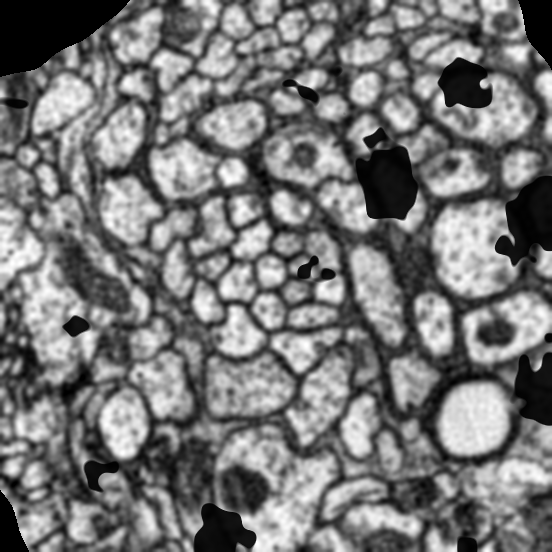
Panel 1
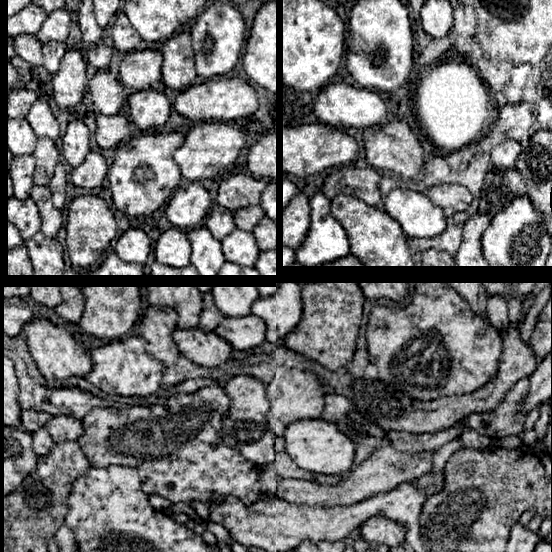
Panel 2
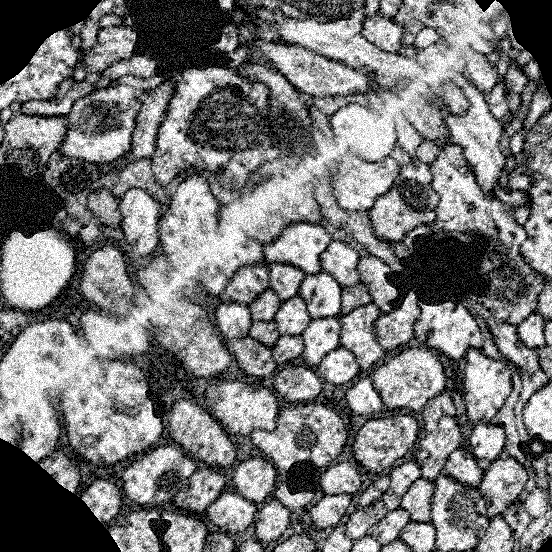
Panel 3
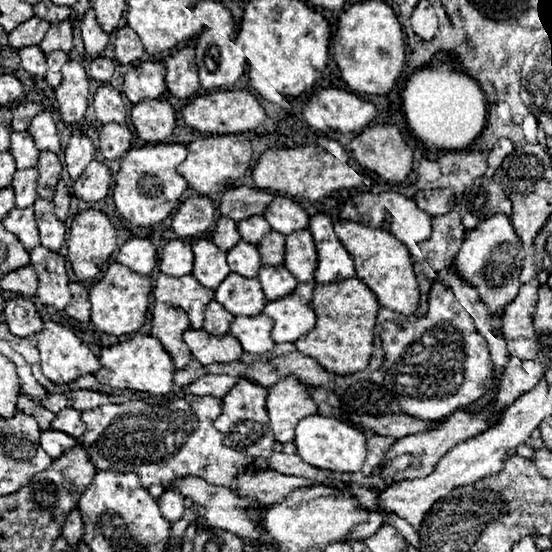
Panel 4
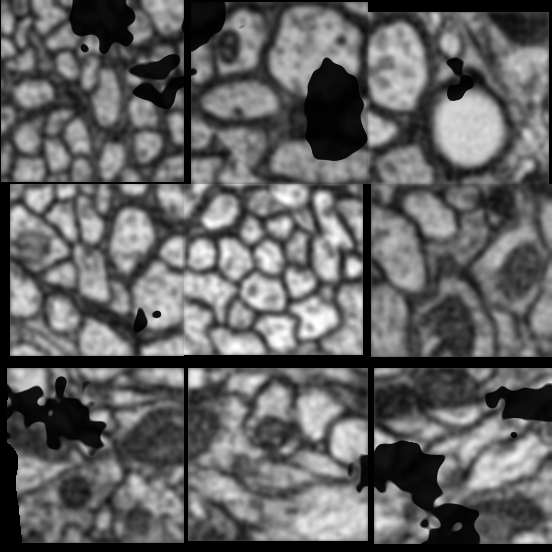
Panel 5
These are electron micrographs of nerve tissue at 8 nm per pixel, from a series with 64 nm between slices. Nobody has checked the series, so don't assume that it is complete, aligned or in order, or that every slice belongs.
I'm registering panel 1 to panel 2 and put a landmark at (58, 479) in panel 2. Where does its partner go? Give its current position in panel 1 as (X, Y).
(2, 189)

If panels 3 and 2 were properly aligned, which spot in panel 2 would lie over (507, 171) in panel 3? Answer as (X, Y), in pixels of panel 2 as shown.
(197, 517)

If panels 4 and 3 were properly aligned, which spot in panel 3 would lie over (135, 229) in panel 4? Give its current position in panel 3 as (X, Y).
(345, 417)

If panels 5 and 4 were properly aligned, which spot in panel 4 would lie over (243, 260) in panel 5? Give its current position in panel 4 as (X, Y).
(220, 264)

